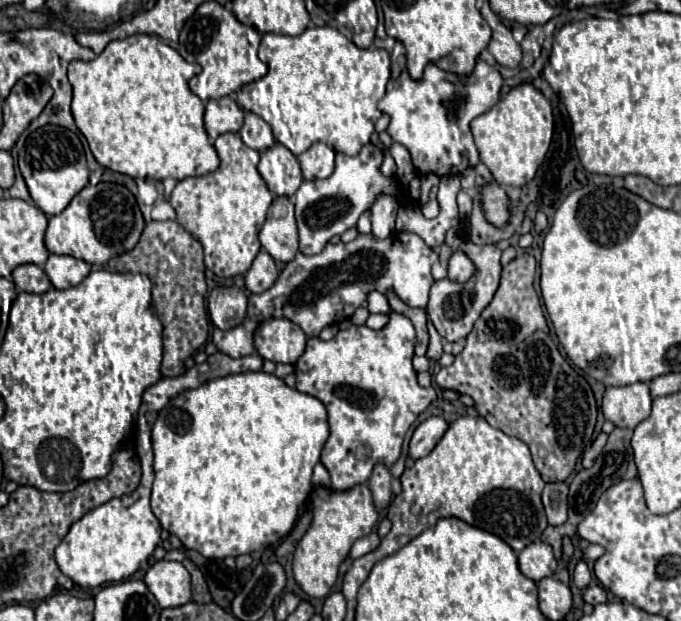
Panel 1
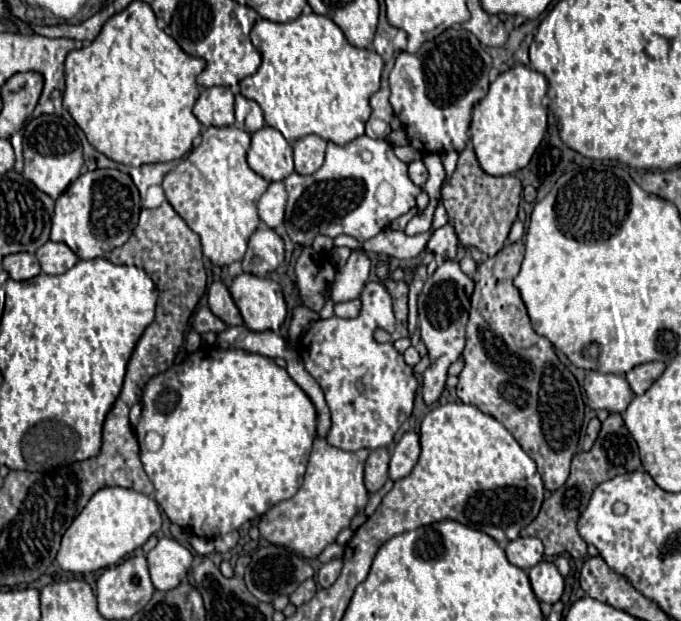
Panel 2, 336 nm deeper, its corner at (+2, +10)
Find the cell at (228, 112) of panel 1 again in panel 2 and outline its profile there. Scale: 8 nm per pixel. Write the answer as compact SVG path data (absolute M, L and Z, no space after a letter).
M224 86L204 88L194 104L194 116L208 126L232 126L234 124L234 94Z

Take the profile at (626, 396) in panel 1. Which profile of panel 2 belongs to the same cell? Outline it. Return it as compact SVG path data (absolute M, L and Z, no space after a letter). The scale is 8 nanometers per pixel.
M596 370L586 372L584 390L586 390L588 406L592 410L608 410L618 414L622 414L628 408L634 396L624 376L602 374Z

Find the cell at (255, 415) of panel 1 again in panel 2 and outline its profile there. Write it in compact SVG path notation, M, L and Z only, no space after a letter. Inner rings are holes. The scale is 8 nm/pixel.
M200 348L198 352L190 354L184 362L174 364L172 368L168 368L168 372L162 372L160 376L154 376L142 392L142 416L136 428L138 436L140 436L140 458L144 464L144 470L150 478L150 482L154 484L154 498L160 504L160 508L164 510L164 514L172 520L172 524L188 530L194 536L202 536L202 538L214 538L214 536L224 536L232 530L238 530L244 522L248 520L256 520L260 518L266 510L270 510L274 504L292 498L300 484L302 484L302 476L306 472L306 464L304 458L308 460L310 450L312 450L312 440L316 434L316 408L312 404L312 400L304 394L304 390L288 376L288 372L284 368L280 368L272 358L262 356L262 354L252 354L246 350L220 350L220 348ZM146 432L158 432L164 438L164 444L158 452L150 452L146 450L146 446L142 444L142 434Z

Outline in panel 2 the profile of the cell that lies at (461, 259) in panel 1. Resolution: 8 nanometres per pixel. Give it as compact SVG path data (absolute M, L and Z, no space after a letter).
M448 222L446 226L442 228L436 228L426 244L426 248L434 254L438 254L440 258L444 260L452 260L456 256L456 250L458 250L458 238L456 238L456 232L452 228L452 224Z

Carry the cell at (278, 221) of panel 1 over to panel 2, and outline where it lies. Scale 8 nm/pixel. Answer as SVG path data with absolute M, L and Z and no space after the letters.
M272 182L268 190L258 200L258 214L262 222L270 228L276 228L284 220L284 208L286 208L286 190L282 182Z

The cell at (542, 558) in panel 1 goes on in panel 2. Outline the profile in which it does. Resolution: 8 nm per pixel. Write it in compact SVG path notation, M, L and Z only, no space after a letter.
M520 536L506 546L506 556L508 556L510 564L514 564L522 570L528 570L542 560L544 548L542 548L542 542L538 538L534 538L534 536L522 538Z

